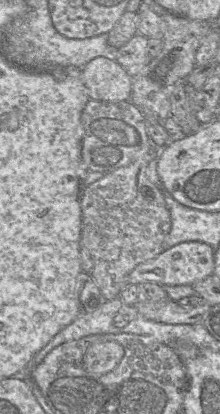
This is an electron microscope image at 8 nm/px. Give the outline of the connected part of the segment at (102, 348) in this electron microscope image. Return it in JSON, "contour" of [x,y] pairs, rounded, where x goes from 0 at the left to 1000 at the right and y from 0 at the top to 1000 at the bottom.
{"contour":[[[523,826],[414,831],[382,857],[382,889],[405,901],[477,903],[523,891],[564,860],[564,843]]]}

